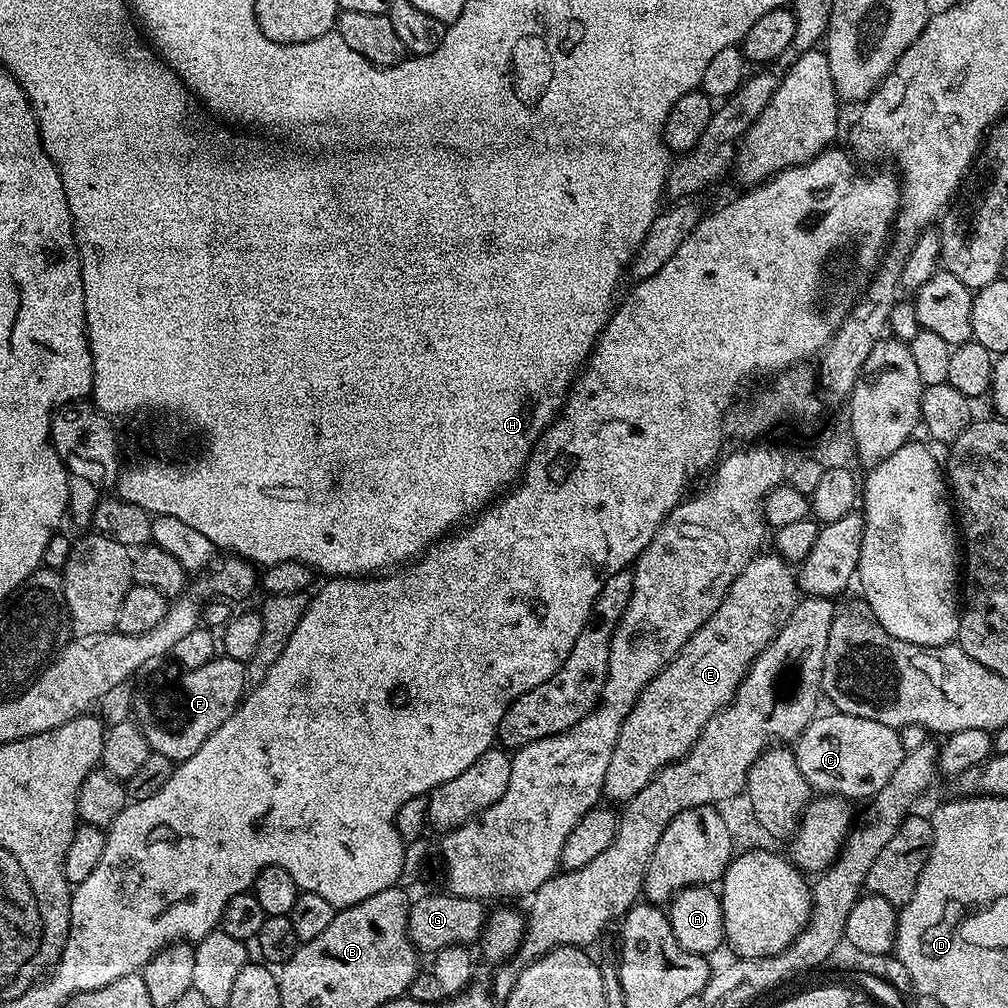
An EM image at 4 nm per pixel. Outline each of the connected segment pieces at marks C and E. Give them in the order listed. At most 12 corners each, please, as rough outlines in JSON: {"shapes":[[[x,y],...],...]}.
{"shapes":[[[829,711],[794,741],[813,793],[867,801],[904,761],[897,729]],[[757,554],[641,690],[603,795],[627,803],[732,701],[802,599]]]}

